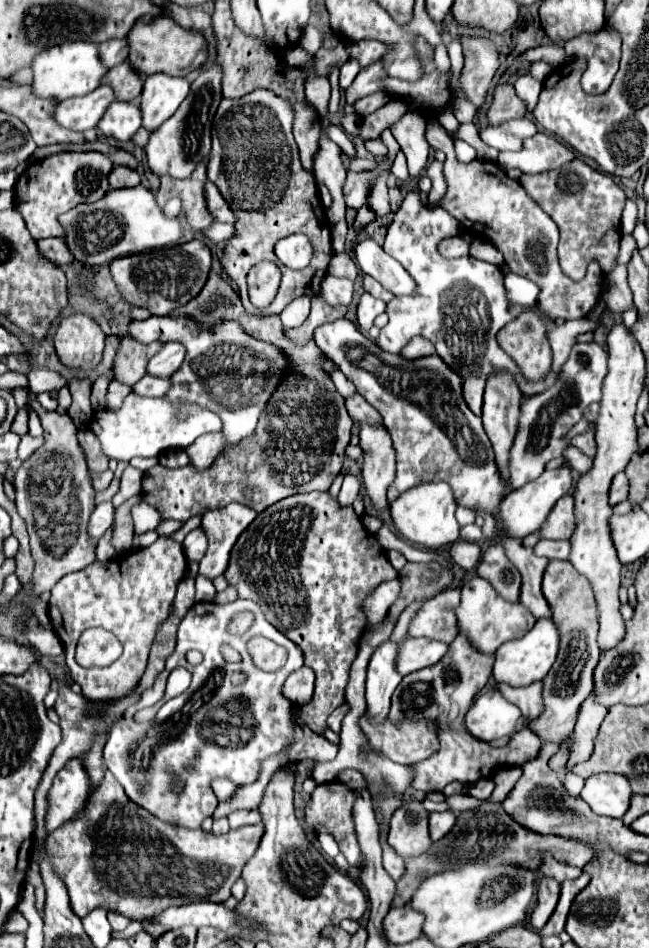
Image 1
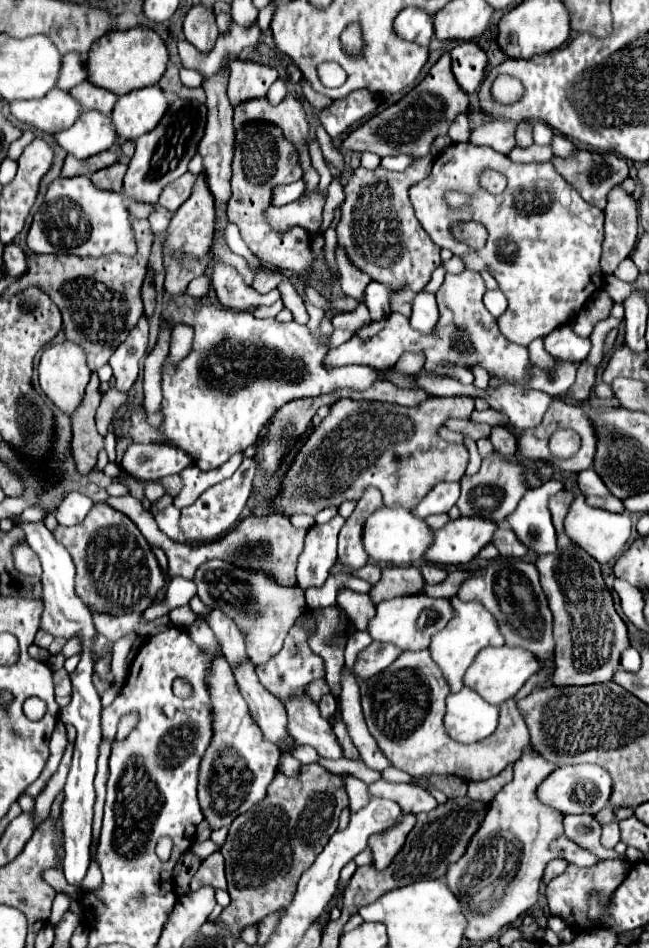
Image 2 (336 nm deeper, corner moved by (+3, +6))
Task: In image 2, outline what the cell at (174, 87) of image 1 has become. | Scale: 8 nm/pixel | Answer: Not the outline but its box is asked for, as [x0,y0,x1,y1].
[111,87,167,141]

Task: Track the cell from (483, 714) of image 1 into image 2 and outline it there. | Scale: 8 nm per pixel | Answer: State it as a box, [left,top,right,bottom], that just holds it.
[443,689,499,743]

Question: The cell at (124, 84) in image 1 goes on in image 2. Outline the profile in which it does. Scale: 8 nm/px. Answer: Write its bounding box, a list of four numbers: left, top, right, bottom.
[71,81,117,113]

